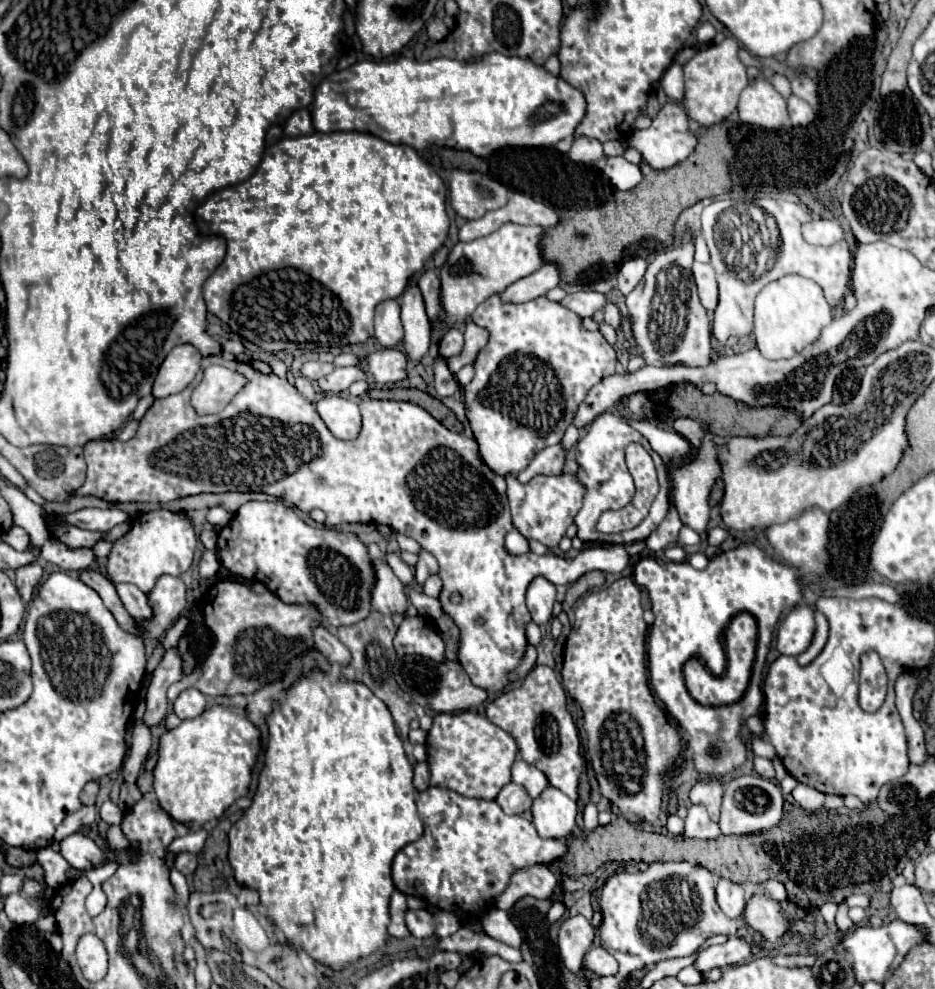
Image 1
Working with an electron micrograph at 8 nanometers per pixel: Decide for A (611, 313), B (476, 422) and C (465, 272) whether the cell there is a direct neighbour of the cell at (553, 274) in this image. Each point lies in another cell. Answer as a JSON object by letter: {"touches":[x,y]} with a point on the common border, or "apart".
{"A":"apart","B":{"touches":[519,302]},"C":{"touches":[523,276]}}

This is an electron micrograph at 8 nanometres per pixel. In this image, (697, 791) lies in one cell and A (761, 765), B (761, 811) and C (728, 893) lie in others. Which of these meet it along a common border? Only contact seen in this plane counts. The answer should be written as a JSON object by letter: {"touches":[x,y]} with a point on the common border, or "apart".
{"A":"apart","B":{"touches":[721,801]},"C":"apart"}

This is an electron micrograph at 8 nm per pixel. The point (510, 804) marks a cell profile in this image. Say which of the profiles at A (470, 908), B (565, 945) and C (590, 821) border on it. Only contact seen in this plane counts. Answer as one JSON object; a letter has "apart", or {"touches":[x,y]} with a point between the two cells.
{"A":{"touches":[506,812]},"B":"apart","C":"apart"}

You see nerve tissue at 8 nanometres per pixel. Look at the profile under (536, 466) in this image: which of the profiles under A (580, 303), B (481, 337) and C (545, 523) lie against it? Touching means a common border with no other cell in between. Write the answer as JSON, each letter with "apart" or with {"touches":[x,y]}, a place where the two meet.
{"A":"apart","B":"apart","C":{"touches":[535,475]}}

